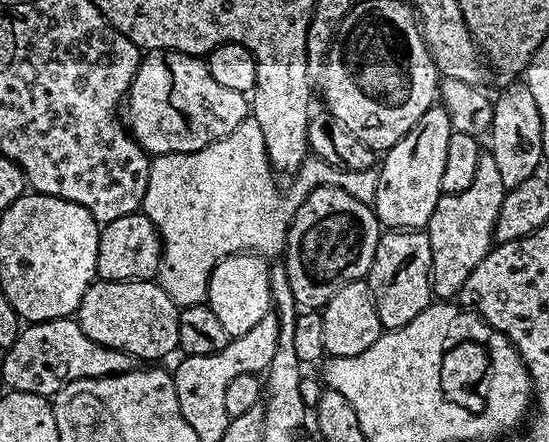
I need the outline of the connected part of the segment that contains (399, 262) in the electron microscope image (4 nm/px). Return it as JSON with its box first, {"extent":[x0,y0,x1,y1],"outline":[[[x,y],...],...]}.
{"extent":[367,231,435,329],"outline":[[[382,231],[367,279],[371,286],[371,294],[375,298],[375,310],[379,314],[382,329],[402,328],[411,322],[411,318],[423,314],[423,310],[435,300],[433,255],[428,231]]]}

